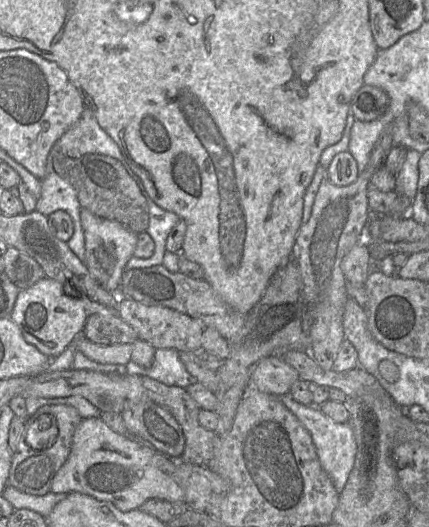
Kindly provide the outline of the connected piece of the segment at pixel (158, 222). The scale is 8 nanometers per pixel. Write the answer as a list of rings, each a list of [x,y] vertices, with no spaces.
[[[130,175],[145,196],[149,206],[149,225],[146,232],[152,237],[155,243],[155,251],[150,258],[132,257],[126,264],[126,269],[146,268],[163,263],[166,253],[166,242],[171,229],[179,223],[180,217],[158,206],[153,199],[147,195],[147,190]]]

